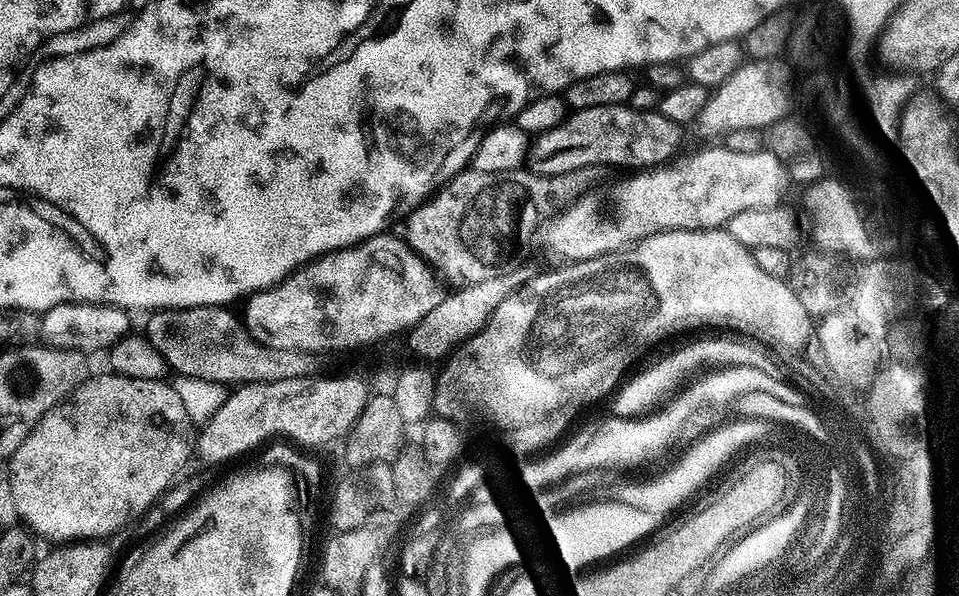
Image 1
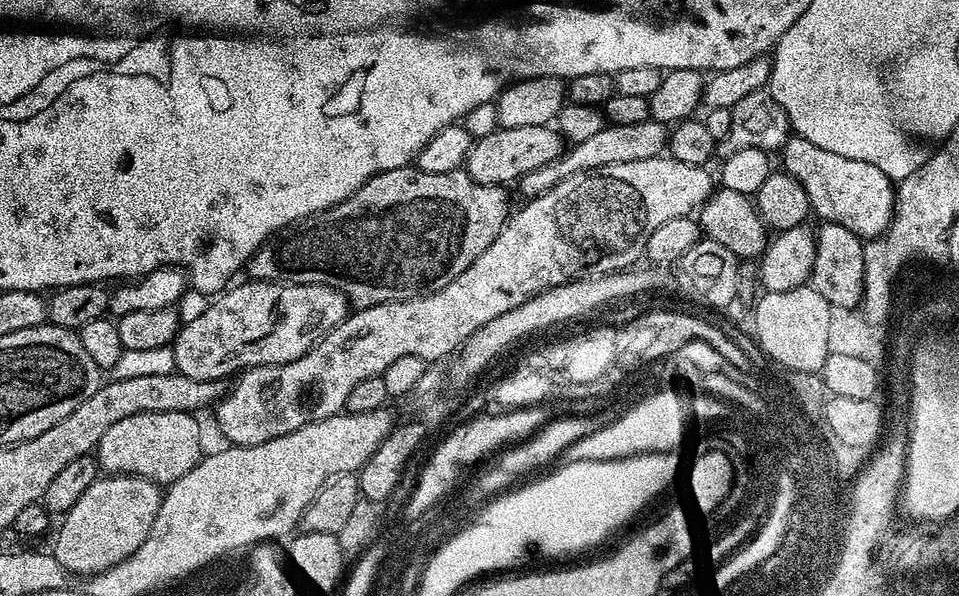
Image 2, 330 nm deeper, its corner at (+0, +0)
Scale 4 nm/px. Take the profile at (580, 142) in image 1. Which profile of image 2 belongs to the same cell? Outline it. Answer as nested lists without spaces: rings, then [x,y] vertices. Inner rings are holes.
[[[518,126],[515,130],[499,127],[494,134],[486,134],[486,138],[475,141],[466,161],[466,171],[474,182],[515,185],[530,170],[538,170],[557,160],[566,151],[566,142],[560,137],[555,127]]]

